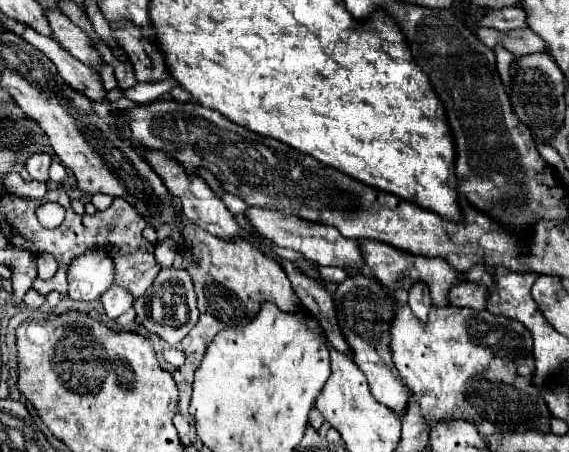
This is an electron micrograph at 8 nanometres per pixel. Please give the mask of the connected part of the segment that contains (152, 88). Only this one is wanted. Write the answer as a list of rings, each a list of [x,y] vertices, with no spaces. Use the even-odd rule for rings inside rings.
[[[173,77],[155,83],[138,82],[133,89],[125,89],[125,97],[137,103],[147,103],[170,92],[173,87],[179,87],[179,83]]]

